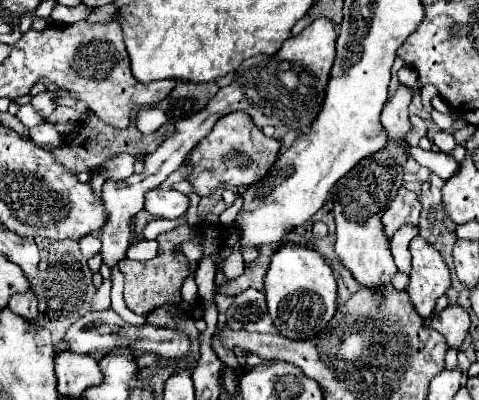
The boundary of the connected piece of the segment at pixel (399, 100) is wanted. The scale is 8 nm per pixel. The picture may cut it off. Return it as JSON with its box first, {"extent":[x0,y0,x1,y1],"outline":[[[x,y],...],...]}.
{"extent":[381,85,411,147],"outline":[[[399,85],[395,95],[387,101],[387,105],[383,107],[383,113],[381,113],[381,123],[383,127],[387,129],[391,141],[399,147],[403,147],[399,141],[403,141],[405,133],[409,131],[411,123],[409,123],[409,113],[407,113],[407,107],[411,103],[411,89],[405,87],[405,85]]]}

